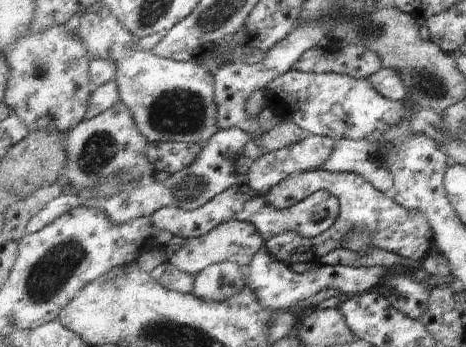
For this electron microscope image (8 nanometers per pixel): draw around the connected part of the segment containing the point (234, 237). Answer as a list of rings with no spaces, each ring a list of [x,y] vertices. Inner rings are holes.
[[[230,220],[219,223],[213,230],[201,238],[184,239],[180,236],[174,236],[172,241],[163,247],[163,255],[166,261],[182,271],[190,275],[198,275],[208,266],[222,262],[234,262],[248,266],[251,259],[259,253],[264,244],[265,240],[253,223]]]

